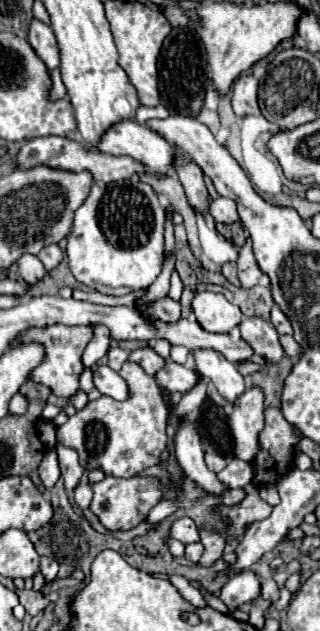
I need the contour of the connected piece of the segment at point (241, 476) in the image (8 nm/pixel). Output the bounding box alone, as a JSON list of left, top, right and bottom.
[217,458,255,488]

